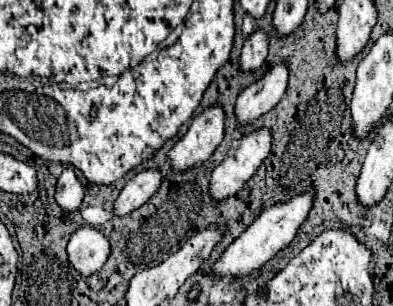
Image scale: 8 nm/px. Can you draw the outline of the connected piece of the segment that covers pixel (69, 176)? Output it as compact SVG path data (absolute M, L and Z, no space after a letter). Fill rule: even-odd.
M64 168L56 184L56 202L60 204L60 208L74 212L80 208L82 198L84 198L84 186L80 184L74 168Z

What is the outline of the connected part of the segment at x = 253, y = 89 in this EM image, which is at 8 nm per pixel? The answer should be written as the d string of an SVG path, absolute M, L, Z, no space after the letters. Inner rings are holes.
M274 64L260 80L246 86L236 100L236 118L248 124L264 112L272 110L284 96L288 86L288 66Z

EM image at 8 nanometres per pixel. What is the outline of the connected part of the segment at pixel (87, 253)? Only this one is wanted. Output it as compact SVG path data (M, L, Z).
M80 226L68 242L70 264L84 276L98 272L110 254L110 240L92 226Z

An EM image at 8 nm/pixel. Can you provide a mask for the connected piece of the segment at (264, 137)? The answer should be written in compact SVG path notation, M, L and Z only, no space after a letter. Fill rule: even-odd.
M262 126L246 132L240 138L240 146L232 156L226 156L222 164L212 170L210 194L214 200L224 200L236 194L258 170L258 166L272 152L272 130Z

